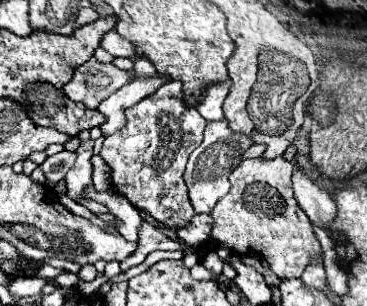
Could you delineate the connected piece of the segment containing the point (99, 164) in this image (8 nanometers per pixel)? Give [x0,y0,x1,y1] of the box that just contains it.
[91,155,109,191]

